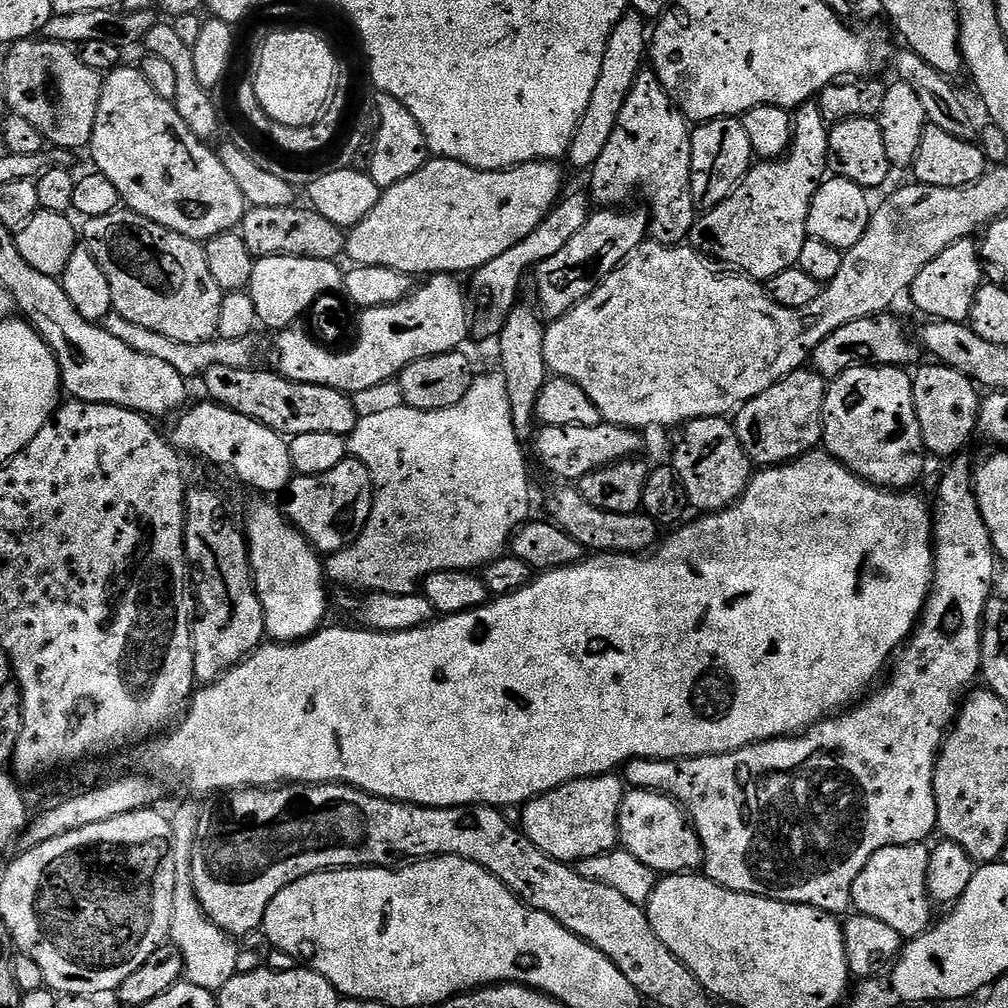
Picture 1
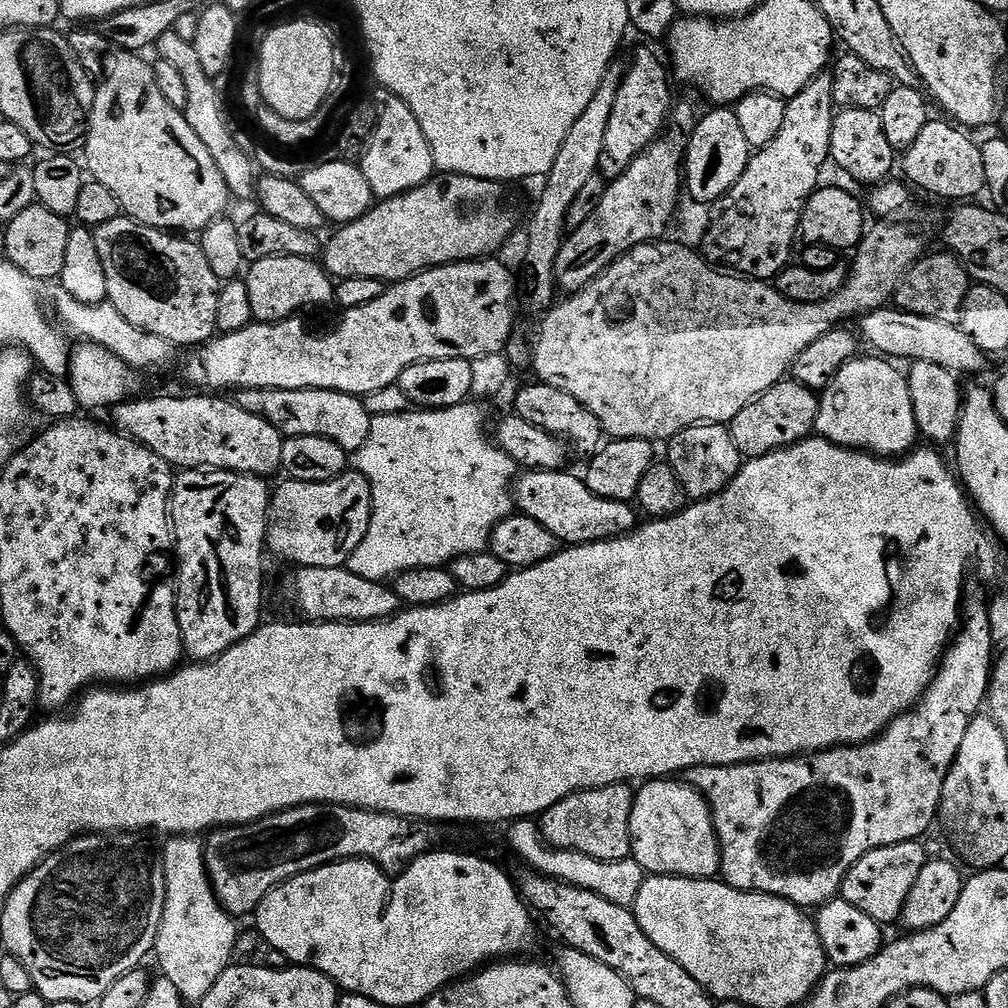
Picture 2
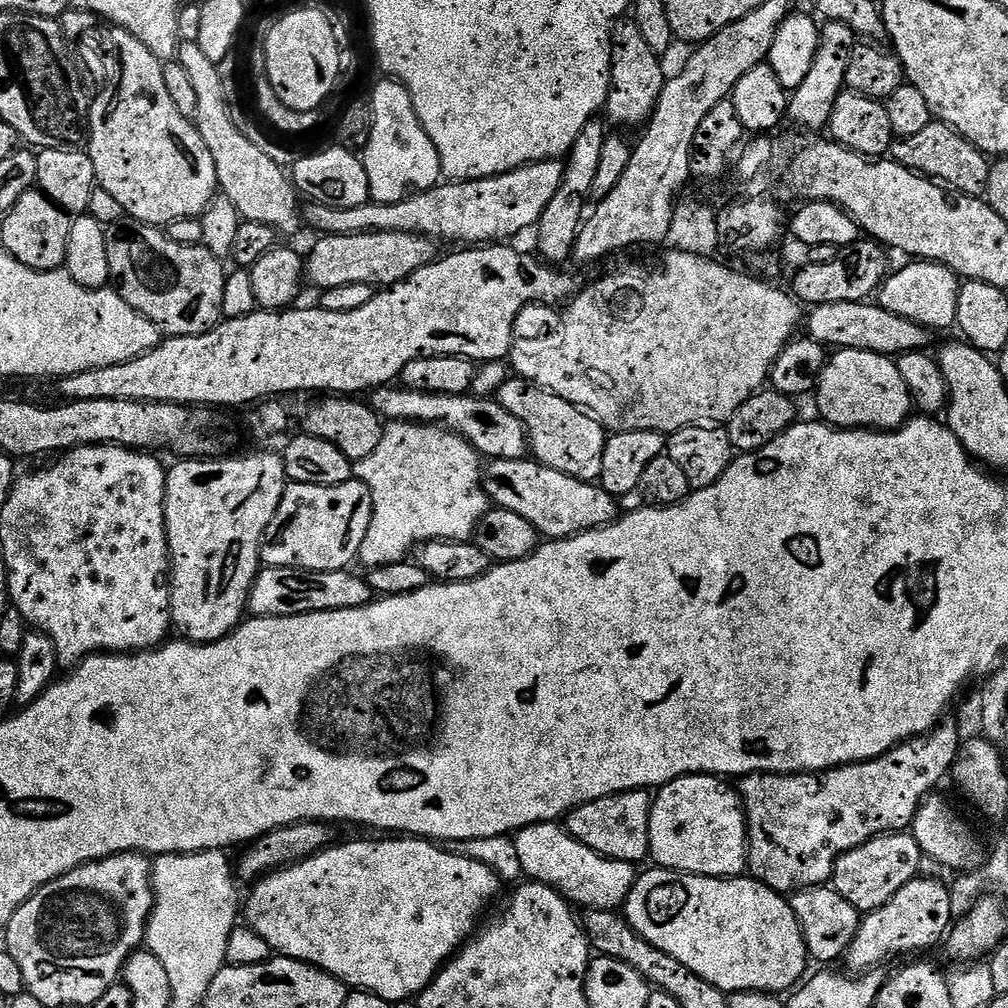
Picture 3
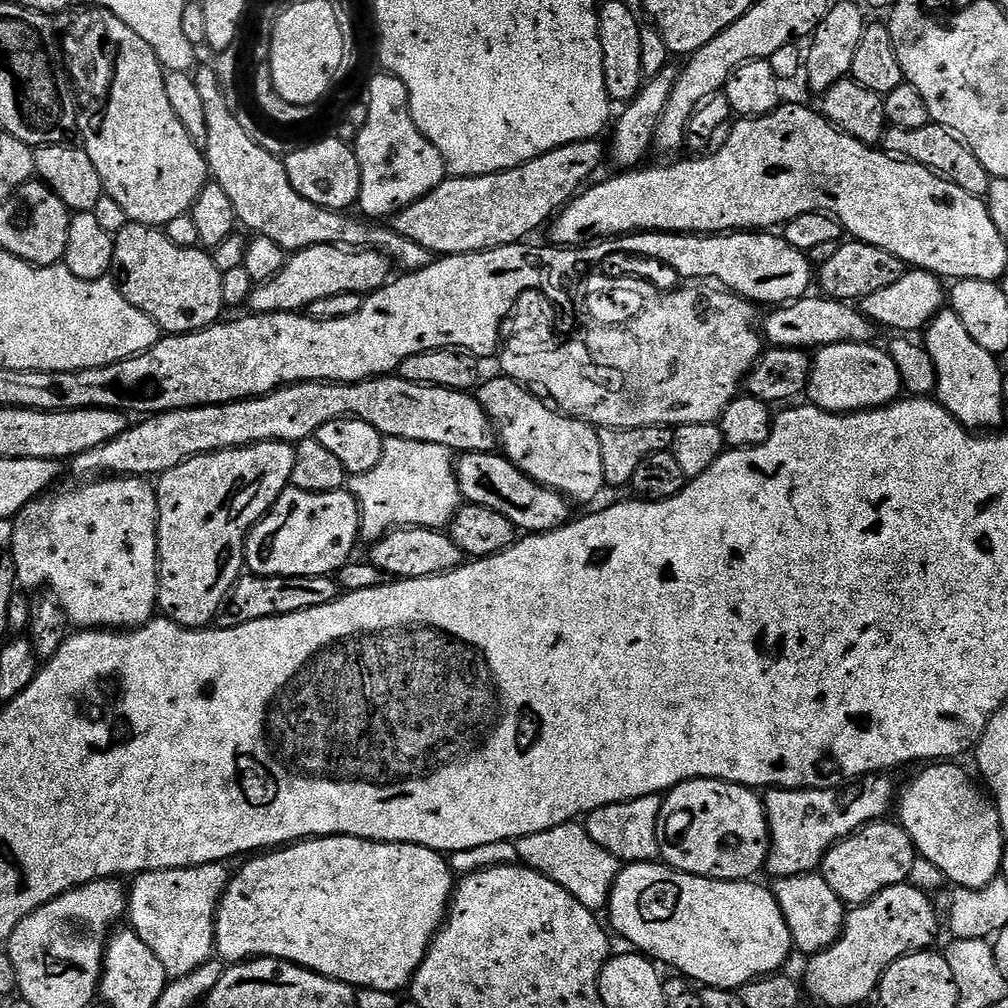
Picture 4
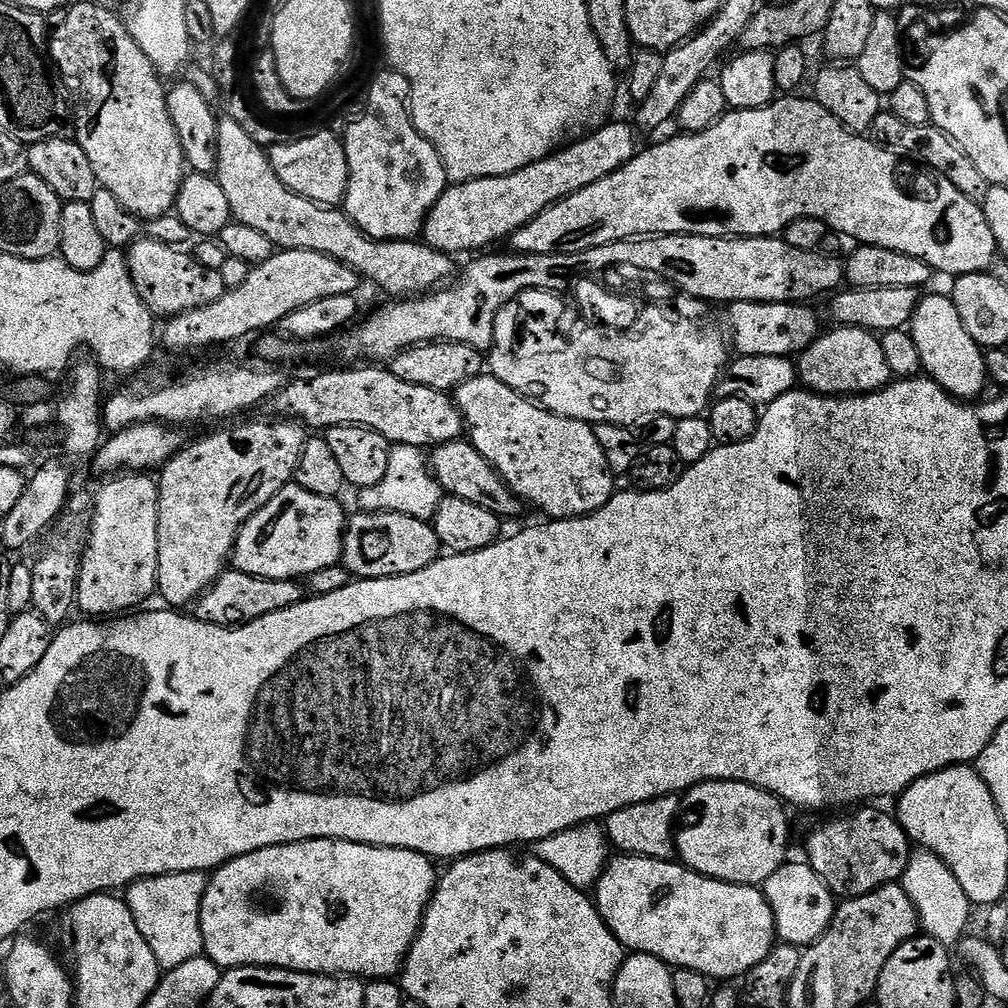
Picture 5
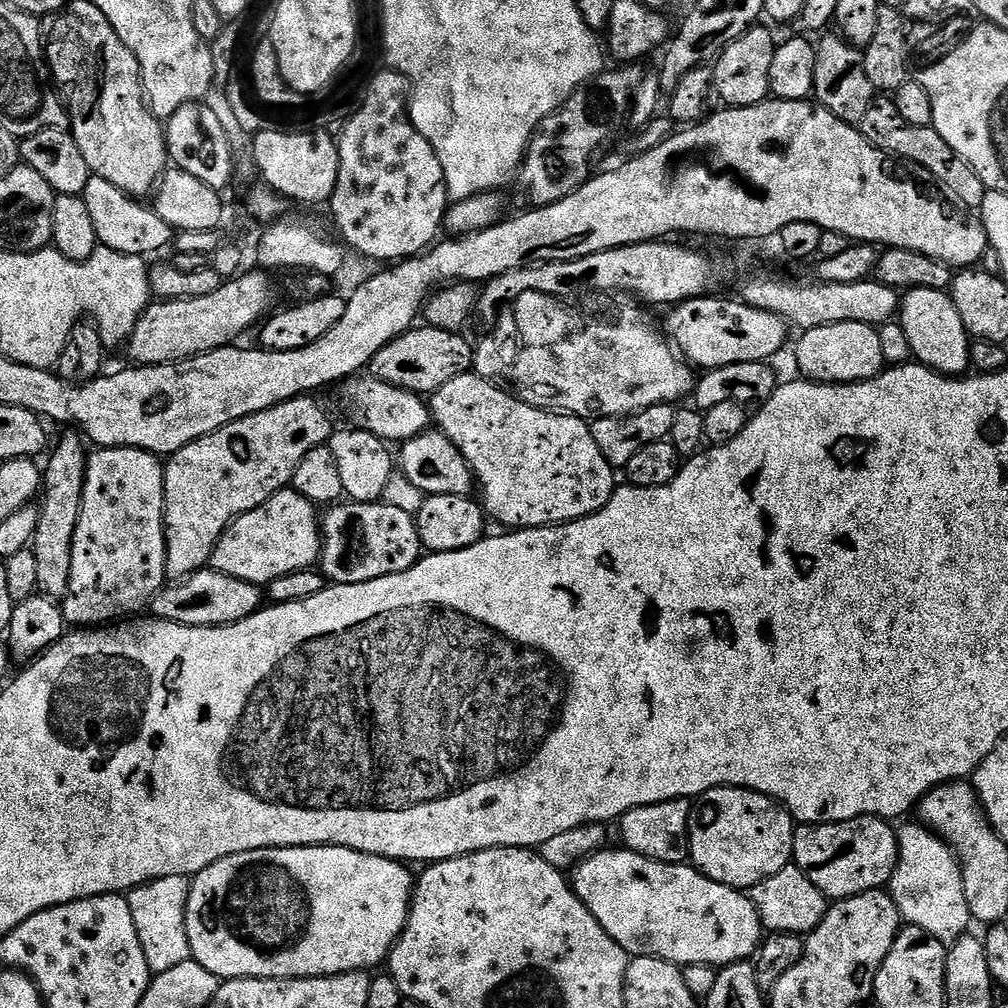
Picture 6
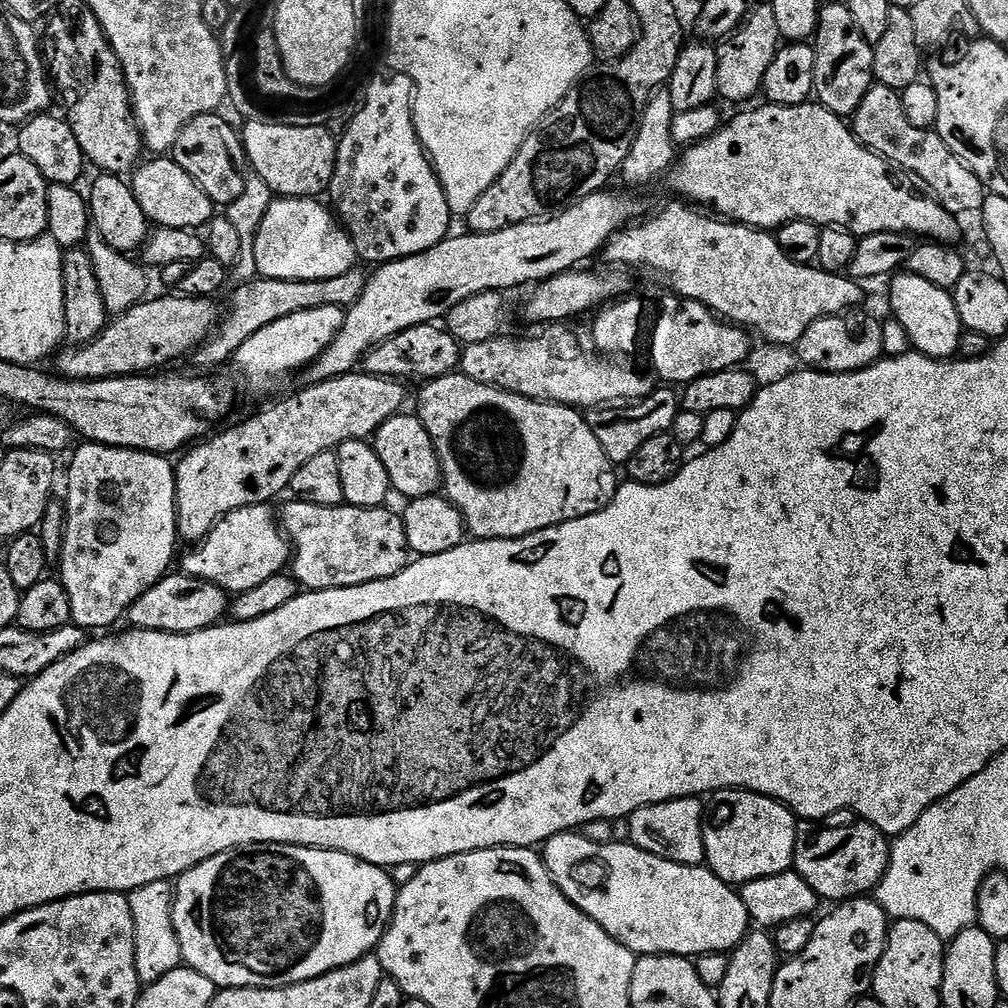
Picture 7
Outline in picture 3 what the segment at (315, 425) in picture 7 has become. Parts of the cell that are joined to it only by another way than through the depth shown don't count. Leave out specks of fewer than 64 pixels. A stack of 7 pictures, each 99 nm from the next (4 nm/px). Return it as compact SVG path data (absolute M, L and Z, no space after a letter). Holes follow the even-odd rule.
M252 452L249 456L225 455L223 458L184 458L173 468L167 469L168 481L164 495L164 529L168 535L168 559L170 561L170 587L168 589L168 610L172 613L171 627L176 628L181 637L194 644L213 644L226 638L235 628L239 628L248 612L248 591L252 588L262 567L260 544L264 540L264 531L270 526L274 514L284 497L286 477L284 475L283 455L272 452Z

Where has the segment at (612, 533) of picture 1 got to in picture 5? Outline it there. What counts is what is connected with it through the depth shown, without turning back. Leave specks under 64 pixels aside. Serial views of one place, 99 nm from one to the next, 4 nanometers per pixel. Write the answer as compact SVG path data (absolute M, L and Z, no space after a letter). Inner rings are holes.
M467 439L451 440L431 449L430 467L433 478L440 483L441 493L474 502L474 506L483 506L501 518L519 514L522 507L520 497L512 495L507 482L496 473L494 466L490 466L490 462L486 462L486 458L482 458L482 454L478 454L478 450Z

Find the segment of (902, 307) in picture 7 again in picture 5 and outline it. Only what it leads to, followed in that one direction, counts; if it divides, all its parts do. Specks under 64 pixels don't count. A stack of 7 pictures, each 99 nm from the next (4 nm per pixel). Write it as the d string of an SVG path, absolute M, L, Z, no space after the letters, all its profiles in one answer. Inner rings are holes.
M925 295L916 305L910 331L914 346L918 346L921 369L943 392L948 392L961 402L972 402L985 395L984 387L990 384L984 361L985 349L976 344L970 334L966 334L966 326L962 326L962 318L958 318L951 295Z

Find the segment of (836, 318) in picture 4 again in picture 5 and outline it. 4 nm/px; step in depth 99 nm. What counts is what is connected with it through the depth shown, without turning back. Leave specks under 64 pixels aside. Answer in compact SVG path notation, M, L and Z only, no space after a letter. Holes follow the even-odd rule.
M745 300L727 305L729 332L727 335L730 337L731 347L742 356L799 357L800 353L805 352L822 334L819 318L808 308L811 307L803 303L759 304Z

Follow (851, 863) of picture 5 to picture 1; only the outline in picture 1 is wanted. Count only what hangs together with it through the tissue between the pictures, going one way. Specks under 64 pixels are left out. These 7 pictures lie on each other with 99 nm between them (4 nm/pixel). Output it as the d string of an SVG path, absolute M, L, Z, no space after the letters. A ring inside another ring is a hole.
M927 843L891 844L870 862L854 878L852 883L852 908L859 915L878 918L878 922L886 922L890 930L898 930L901 938L920 936L927 932L933 923L932 908L934 901L928 895L928 854L930 848Z

